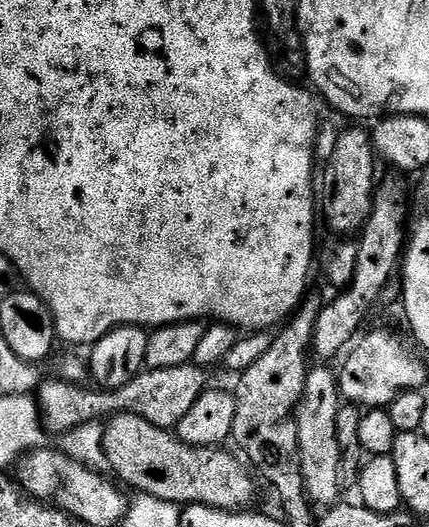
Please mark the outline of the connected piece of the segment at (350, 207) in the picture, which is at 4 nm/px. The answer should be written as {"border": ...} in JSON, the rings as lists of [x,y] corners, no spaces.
{"border":[[[346,128],[334,140],[330,148],[330,157],[326,160],[326,169],[320,172],[320,210],[326,214],[326,224],[334,232],[339,232],[339,237],[350,238],[361,233],[362,227],[368,222],[374,205],[376,179],[374,180],[374,160],[376,153],[371,133],[362,128]]]}

